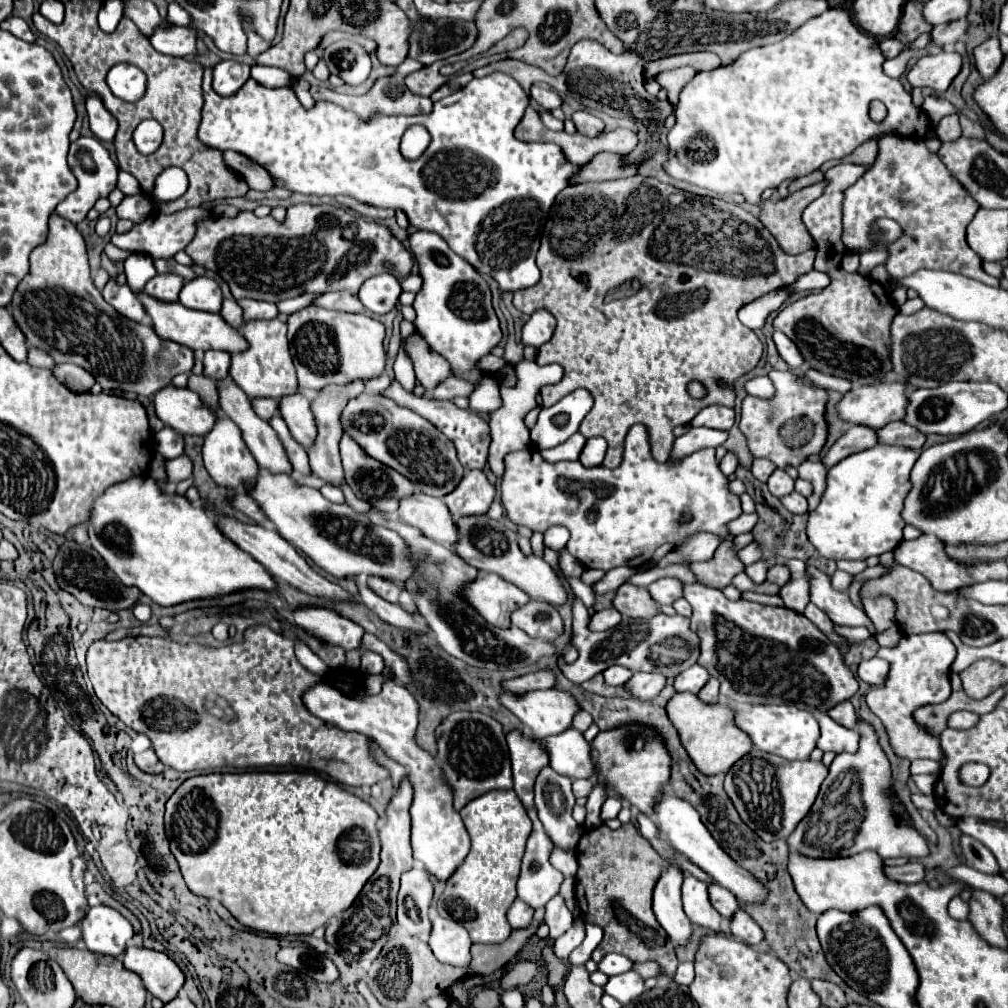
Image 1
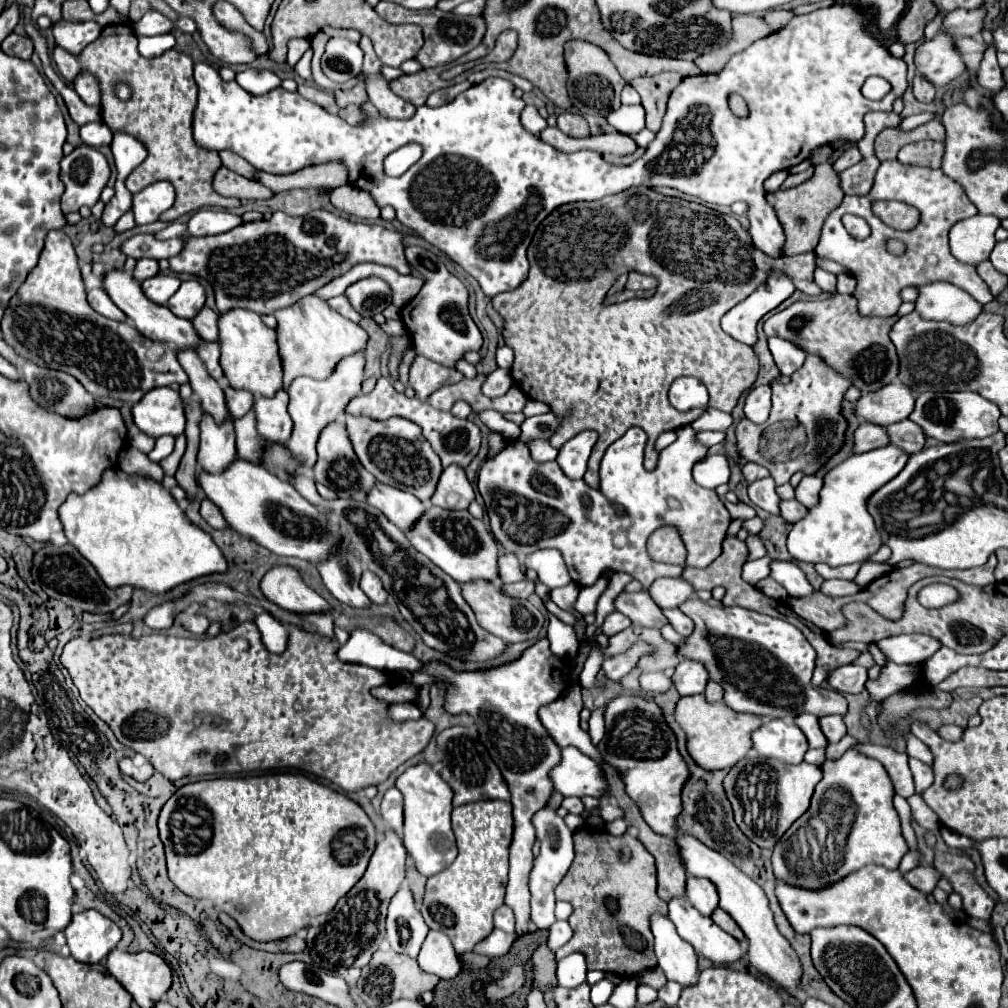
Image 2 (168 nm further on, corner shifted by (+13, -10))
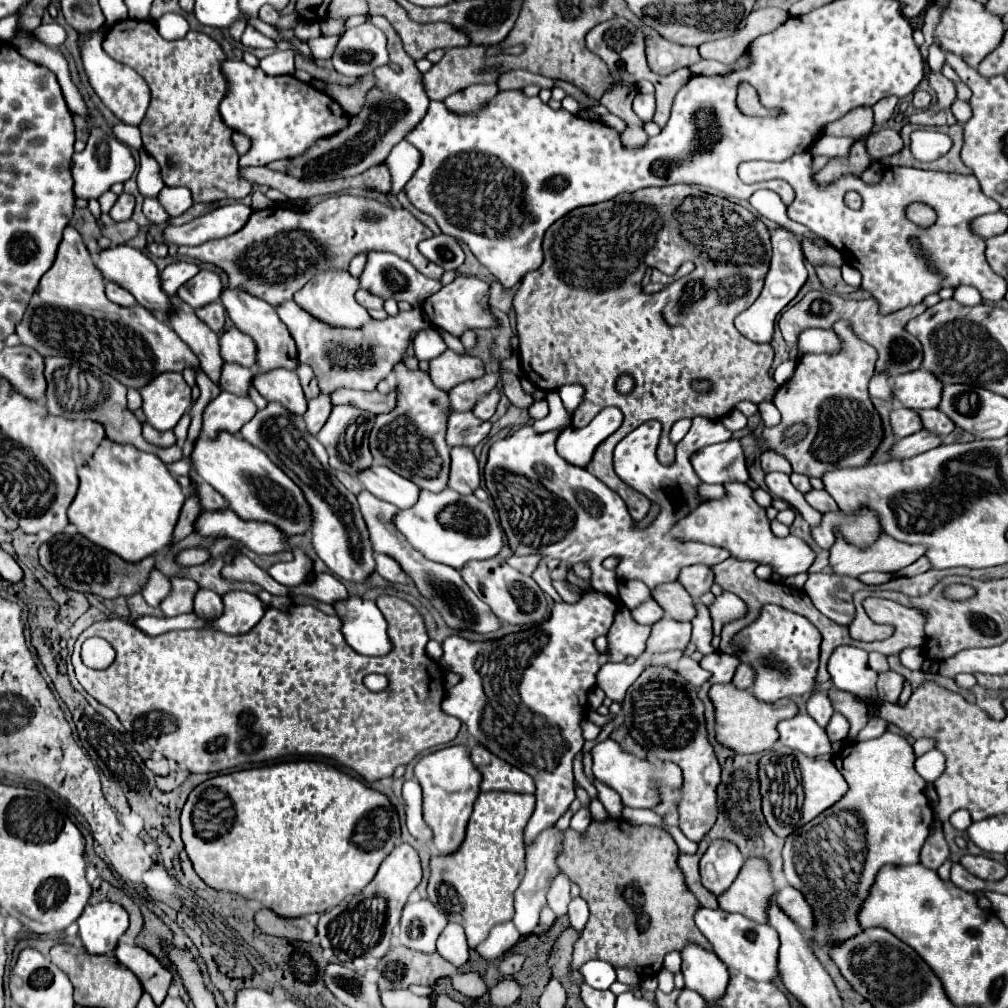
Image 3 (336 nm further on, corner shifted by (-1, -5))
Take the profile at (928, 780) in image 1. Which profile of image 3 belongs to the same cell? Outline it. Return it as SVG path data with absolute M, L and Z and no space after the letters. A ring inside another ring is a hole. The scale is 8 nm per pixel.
M884 672L884 674L878 674L878 698L884 700L884 702L892 702L896 704L900 692L902 692L902 686L904 686L904 676L902 674L896 674L896 672Z

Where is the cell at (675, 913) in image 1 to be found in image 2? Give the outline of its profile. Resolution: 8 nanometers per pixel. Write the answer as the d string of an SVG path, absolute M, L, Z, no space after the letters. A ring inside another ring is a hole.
M662 913L650 917L650 927L656 941L658 967L670 981L678 981L682 987L694 985L698 981L698 957L692 945L676 933L672 921Z

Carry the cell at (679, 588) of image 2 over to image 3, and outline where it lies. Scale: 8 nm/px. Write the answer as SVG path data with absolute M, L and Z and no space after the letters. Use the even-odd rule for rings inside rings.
M688 566L680 572L678 580L682 582L682 586L690 592L692 598L700 598L704 592L710 590L710 586L714 584L714 572L710 566Z

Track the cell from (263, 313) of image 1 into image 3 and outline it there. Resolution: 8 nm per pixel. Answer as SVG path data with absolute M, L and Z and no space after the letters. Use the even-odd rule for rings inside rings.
M294 300L282 302L276 310L296 342L298 360L308 364L314 370L322 390L318 398L308 400L308 410L304 412L306 428L314 436L320 432L320 428L326 424L330 416L332 410L330 392L334 388L376 390L378 382L392 372L394 364L402 362L412 334L420 332L430 324L430 320L426 320L426 314L416 308L410 312L400 310L396 316L388 316L384 320L370 320L370 324L364 324L362 328L356 330L330 328L330 324L322 324L322 320L314 320L314 316L308 316L308 312L304 308L298 308Z

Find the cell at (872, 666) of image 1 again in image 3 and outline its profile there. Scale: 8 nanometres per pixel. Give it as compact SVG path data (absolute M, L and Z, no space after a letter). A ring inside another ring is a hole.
M838 646L828 660L830 680L838 690L850 692L864 702L876 698L878 674L868 666L868 654L854 646Z

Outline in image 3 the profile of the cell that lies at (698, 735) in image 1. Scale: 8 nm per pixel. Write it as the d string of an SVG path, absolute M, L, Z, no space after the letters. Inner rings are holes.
M714 684L710 688L710 698L716 706L716 740L738 754L754 754L766 752L778 740L776 724L786 718L794 718L798 714L798 706L794 700L778 700L774 704L766 704L752 696L746 688L736 688L730 684Z

